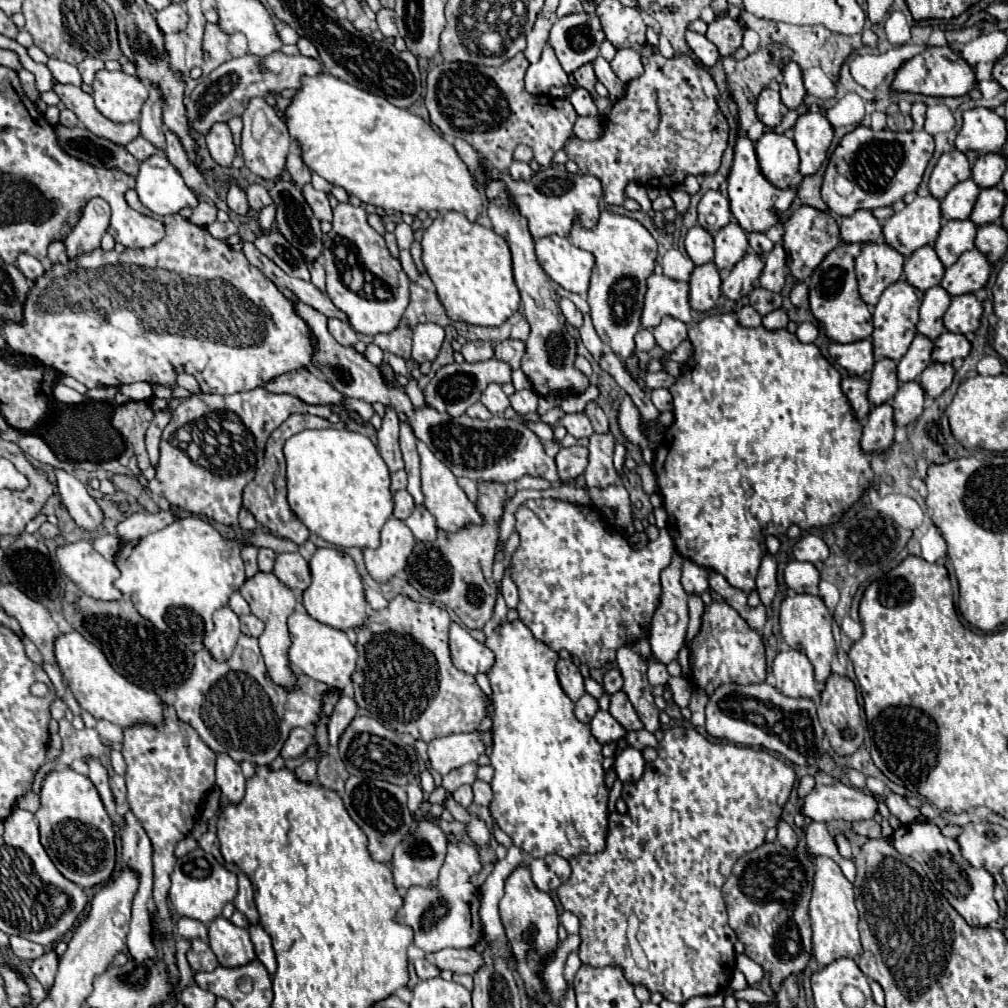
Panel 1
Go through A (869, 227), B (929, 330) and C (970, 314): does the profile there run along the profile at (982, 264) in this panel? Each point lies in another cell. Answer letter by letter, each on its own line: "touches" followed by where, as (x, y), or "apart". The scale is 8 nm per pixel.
A: apart
B: touches (946, 291)
C: touches (963, 294)

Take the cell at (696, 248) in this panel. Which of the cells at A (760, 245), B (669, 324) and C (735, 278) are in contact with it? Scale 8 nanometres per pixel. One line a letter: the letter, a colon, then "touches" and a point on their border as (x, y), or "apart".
A: apart
B: apart
C: apart

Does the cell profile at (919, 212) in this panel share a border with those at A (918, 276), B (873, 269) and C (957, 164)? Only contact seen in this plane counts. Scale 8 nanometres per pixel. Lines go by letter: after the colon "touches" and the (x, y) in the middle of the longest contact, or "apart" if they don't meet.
A: touches (917, 249)
B: touches (893, 248)
C: touches (935, 197)

